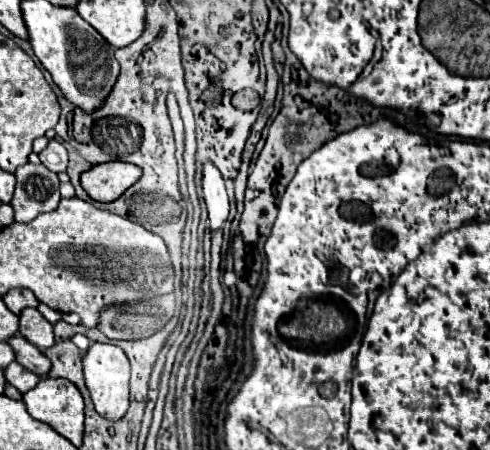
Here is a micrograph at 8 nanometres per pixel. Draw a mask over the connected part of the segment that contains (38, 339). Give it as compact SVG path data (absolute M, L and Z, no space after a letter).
M36 308L22 310L22 314L20 314L20 336L24 336L28 342L32 342L42 352L48 350L50 346L54 346L52 324Z

